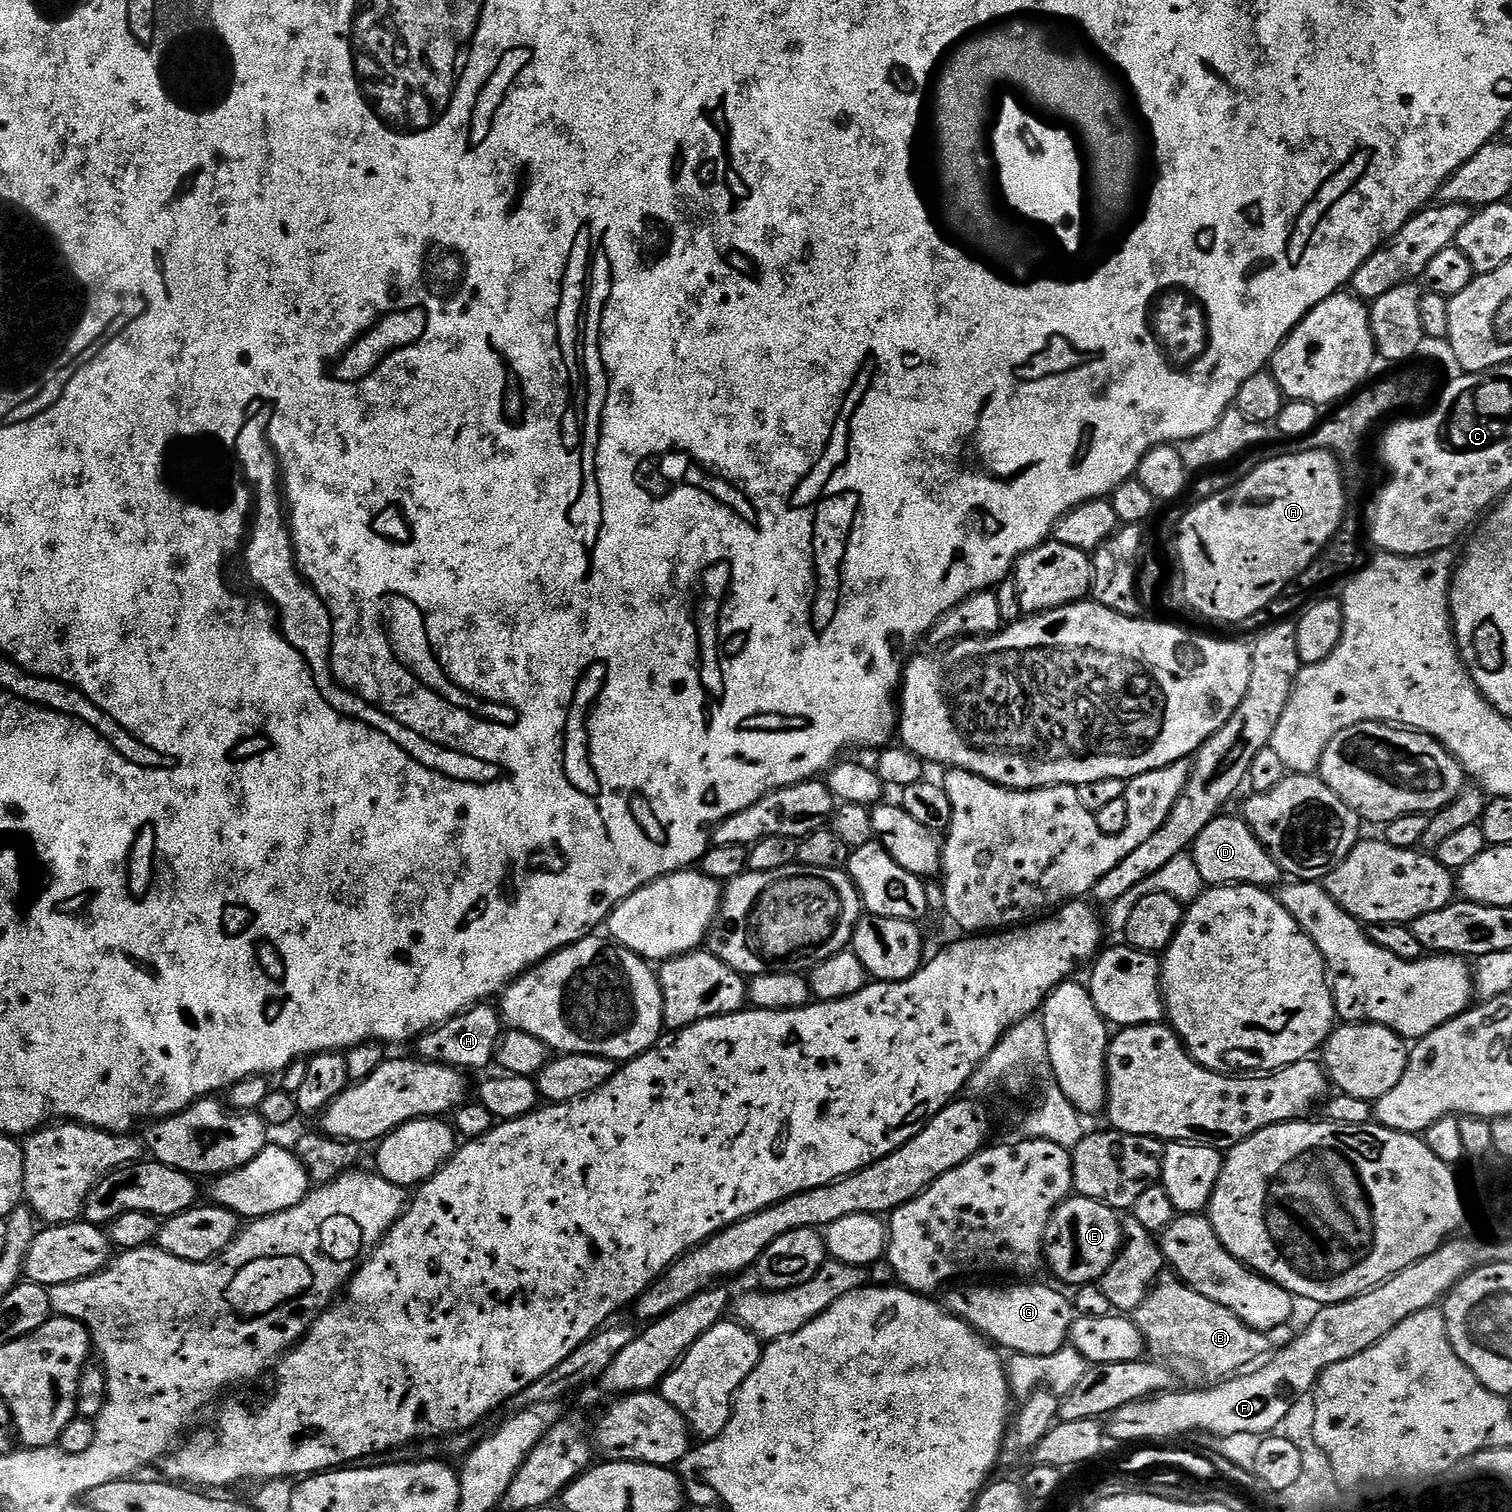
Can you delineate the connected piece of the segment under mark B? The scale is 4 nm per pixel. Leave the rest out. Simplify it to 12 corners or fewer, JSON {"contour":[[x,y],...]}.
{"contour":[[1161,1275],[1134,1321],[1157,1361],[1227,1380],[1269,1337]]}

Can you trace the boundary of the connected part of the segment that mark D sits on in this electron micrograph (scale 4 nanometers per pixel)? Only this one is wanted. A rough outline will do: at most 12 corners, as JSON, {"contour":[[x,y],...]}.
{"contour":[[1239,815],[1215,816],[1190,849],[1205,885],[1279,885]]}

